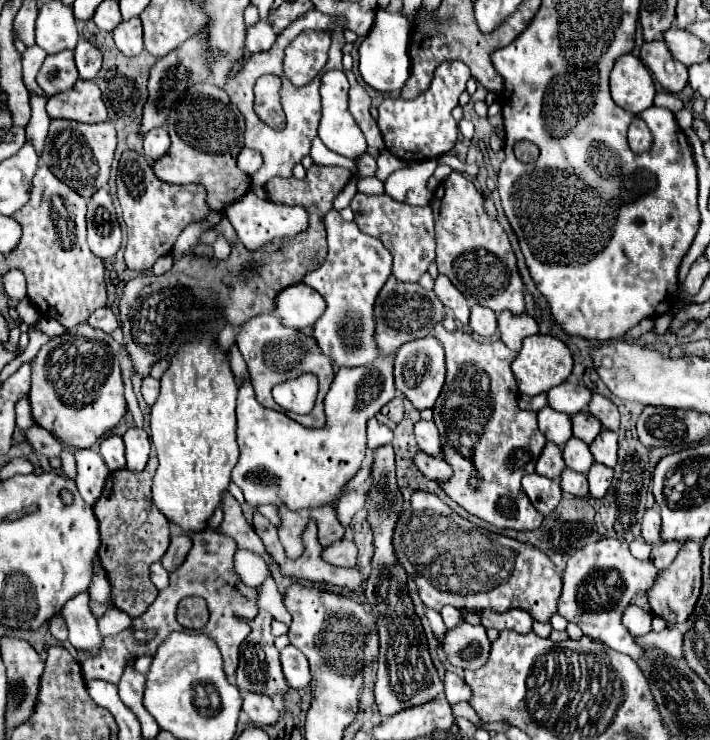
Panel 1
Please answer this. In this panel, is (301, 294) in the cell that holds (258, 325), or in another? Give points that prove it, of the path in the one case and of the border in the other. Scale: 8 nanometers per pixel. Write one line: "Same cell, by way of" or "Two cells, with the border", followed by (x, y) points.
Two cells, with the border (274, 313), (274, 315), (277, 315), (282, 320), (283, 326), (288, 326), (291, 328), (301, 330)

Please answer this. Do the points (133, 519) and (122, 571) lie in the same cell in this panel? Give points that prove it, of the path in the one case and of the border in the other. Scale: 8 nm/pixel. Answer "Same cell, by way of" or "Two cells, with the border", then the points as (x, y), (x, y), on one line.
Same cell, by way of (129, 545)

